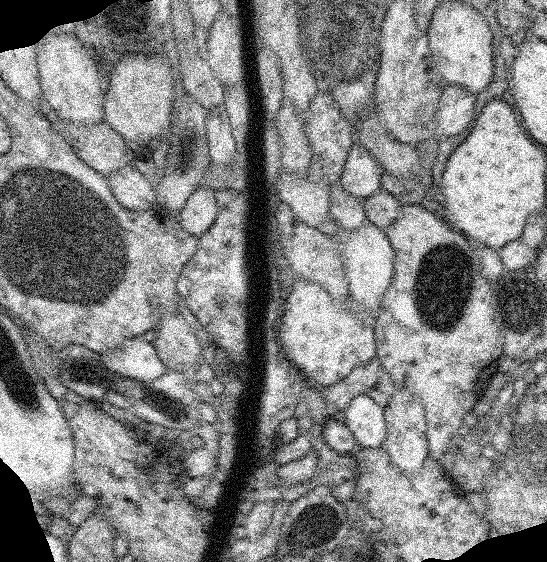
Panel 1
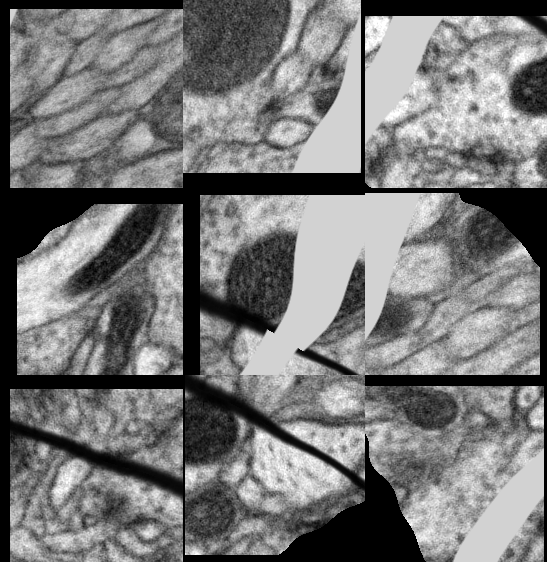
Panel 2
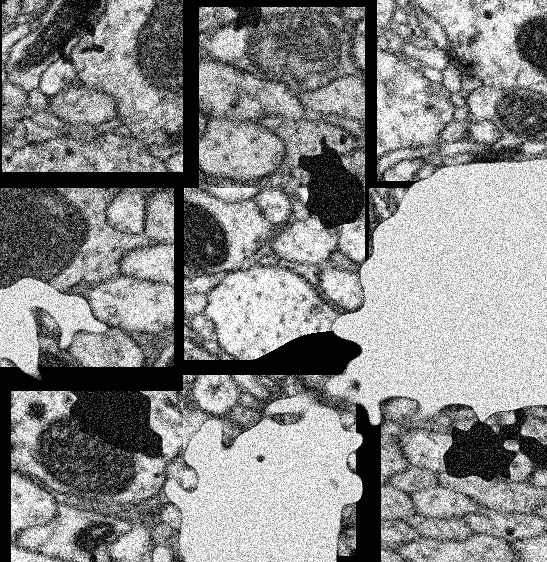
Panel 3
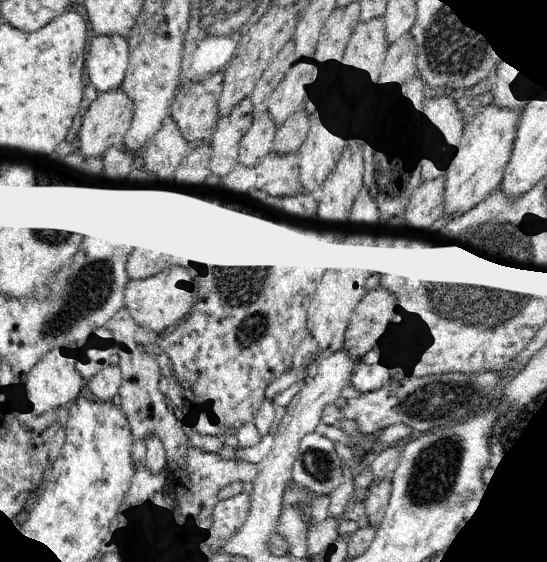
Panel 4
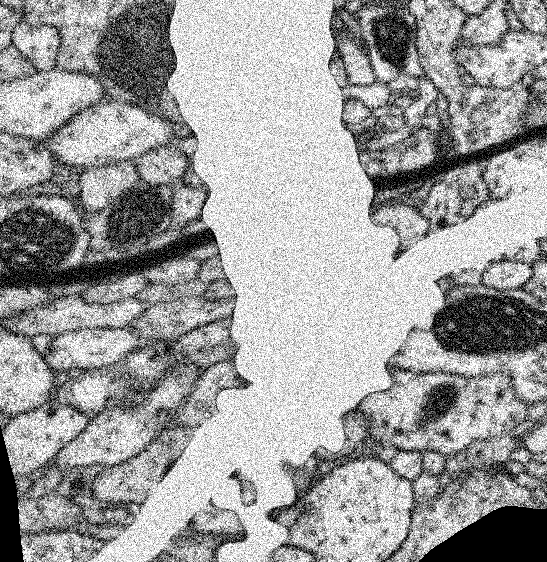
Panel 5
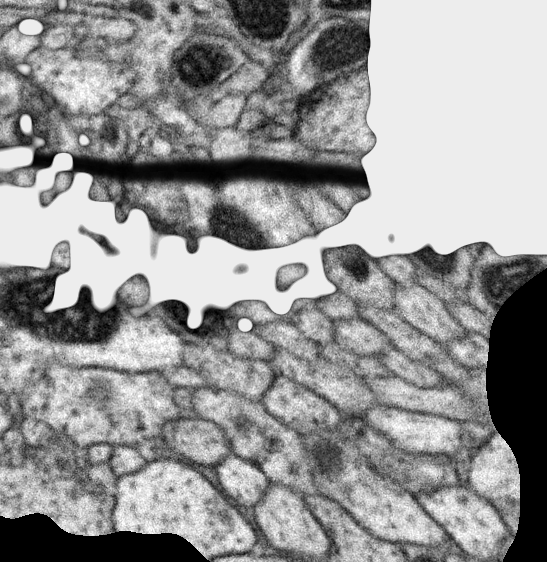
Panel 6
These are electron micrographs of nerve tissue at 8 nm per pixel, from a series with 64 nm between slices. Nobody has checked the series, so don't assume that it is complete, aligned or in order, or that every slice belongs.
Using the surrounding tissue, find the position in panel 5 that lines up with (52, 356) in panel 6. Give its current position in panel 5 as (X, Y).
(496, 372)

